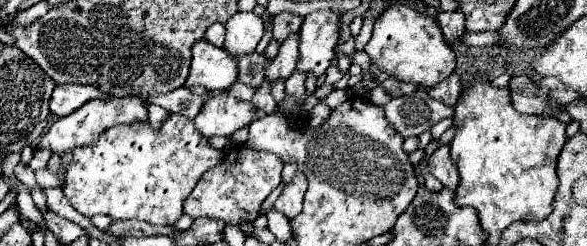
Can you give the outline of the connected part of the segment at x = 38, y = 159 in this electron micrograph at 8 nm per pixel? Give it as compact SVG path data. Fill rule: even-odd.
M35 151L35 155L33 155L33 159L29 161L29 167L33 169L33 171L37 171L37 169L43 169L45 165L47 165L47 161L49 161L49 157L51 157L51 151Z

